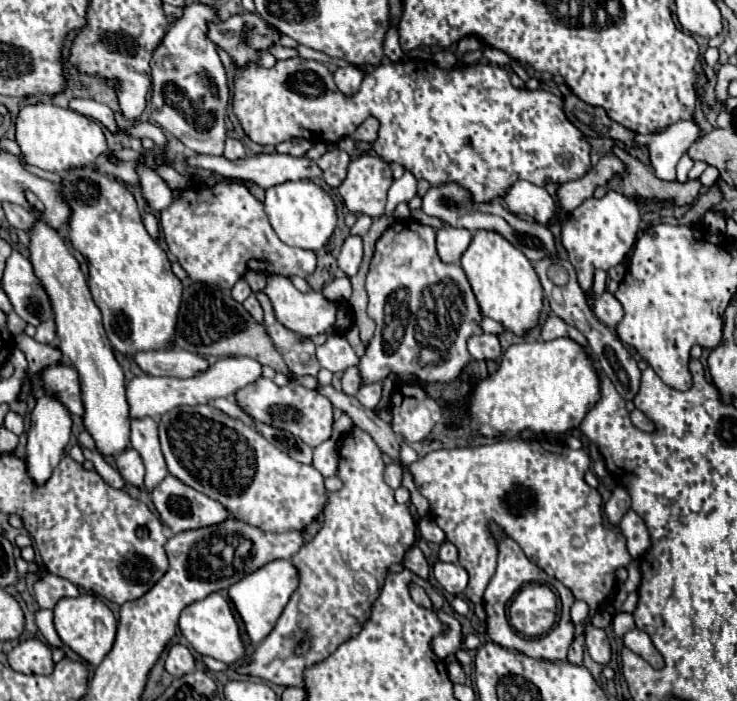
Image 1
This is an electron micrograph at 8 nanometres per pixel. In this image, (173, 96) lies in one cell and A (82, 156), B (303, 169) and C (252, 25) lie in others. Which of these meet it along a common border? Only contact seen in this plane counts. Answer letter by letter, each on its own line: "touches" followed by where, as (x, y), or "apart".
A: apart
B: touches (209, 154)
C: touches (208, 33)

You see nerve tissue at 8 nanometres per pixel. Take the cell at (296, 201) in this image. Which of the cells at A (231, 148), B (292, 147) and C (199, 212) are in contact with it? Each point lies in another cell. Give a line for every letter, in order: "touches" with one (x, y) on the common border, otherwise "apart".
A: apart
B: apart
C: touches (278, 236)

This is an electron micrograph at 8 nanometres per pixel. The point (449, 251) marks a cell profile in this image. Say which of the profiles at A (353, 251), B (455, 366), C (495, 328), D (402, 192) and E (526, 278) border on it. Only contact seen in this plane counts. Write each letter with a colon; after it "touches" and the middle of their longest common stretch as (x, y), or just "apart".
A: apart
B: touches (438, 253)
C: apart
D: apart
E: touches (466, 248)

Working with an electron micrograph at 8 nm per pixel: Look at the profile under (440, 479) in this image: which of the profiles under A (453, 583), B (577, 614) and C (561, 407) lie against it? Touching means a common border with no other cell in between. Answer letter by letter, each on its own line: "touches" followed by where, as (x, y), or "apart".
A: touches (467, 576)
B: touches (585, 603)
C: touches (505, 437)

